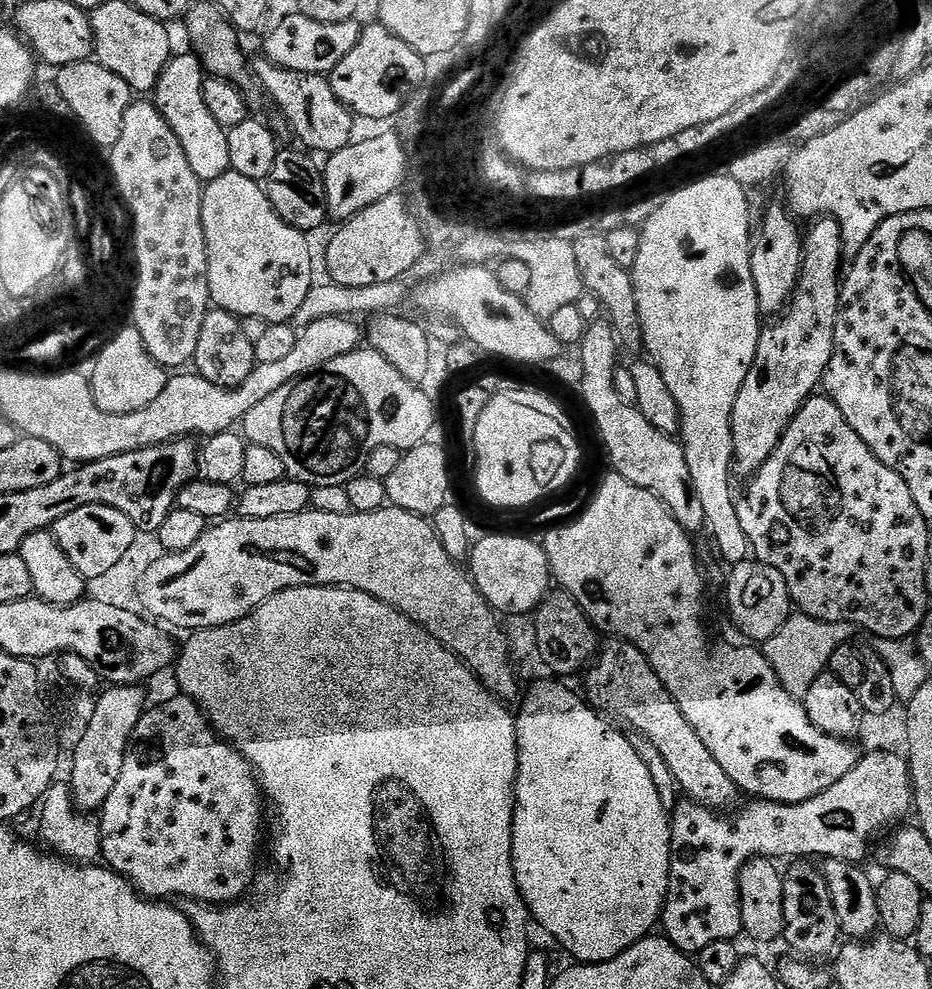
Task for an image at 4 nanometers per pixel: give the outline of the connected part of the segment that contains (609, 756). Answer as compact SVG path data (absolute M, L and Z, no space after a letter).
M548 678L536 684L523 697L524 705L516 716L516 741L518 742L518 774L516 775L516 809L512 819L512 865L518 890L526 902L531 919L536 920L565 948L572 952L573 961L581 964L601 964L618 958L630 946L644 939L661 923L664 914L664 900L668 897L668 879L672 861L672 825L669 809L664 807L646 770L646 762L638 758L638 750L631 739L627 740L620 732L608 732L609 721L588 702L579 692L571 692L567 683L556 678Z

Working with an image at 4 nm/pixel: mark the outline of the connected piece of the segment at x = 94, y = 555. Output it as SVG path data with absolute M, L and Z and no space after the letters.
M82 506L82 510L74 510L74 514L66 514L54 525L56 541L66 550L66 554L77 570L84 575L85 581L98 578L106 570L113 569L125 557L126 550L134 542L138 530L130 522L122 510L114 506Z

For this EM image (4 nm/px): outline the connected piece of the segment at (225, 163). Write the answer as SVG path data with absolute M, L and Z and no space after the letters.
M176 54L162 70L160 81L156 83L154 89L156 107L167 118L175 133L178 134L179 140L183 142L183 149L191 160L192 169L202 182L226 174L232 166L227 131L216 121L214 114L210 114L210 106L206 106L205 75L206 69L201 64L199 56Z

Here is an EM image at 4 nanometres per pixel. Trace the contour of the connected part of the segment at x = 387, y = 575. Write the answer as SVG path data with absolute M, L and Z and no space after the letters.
M385 506L373 512L350 511L344 514L309 510L299 512L298 514L262 518L261 520L225 518L213 523L208 531L202 534L202 538L198 538L198 542L194 542L194 546L190 546L190 550L167 553L167 555L161 558L160 562L155 562L154 566L150 567L148 575L146 575L145 590L149 594L151 605L156 608L157 617L162 618L162 616L165 616L176 628L199 630L201 628L217 628L218 626L226 626L227 624L238 622L250 615L258 606L262 606L262 602L274 598L274 594L278 594L282 590L290 590L291 588L353 588L359 592L370 594L382 602L386 602L394 610L401 612L403 616L411 618L415 624L421 624L435 640L445 644L453 654L460 657L472 669L476 677L487 685L497 700L509 702L508 700L514 699L516 695L518 695L517 697L521 695L520 680L516 677L515 666L512 665L512 652L508 649L508 640L504 637L503 626L500 625L501 617L488 605L484 595L477 590L476 583L473 582L471 575L465 569L463 572L460 568L463 567L457 561L452 560L446 550L443 549L443 544L439 540L439 534L436 533L433 525L425 517L416 516L413 512L407 512L401 508L393 508L391 506Z

